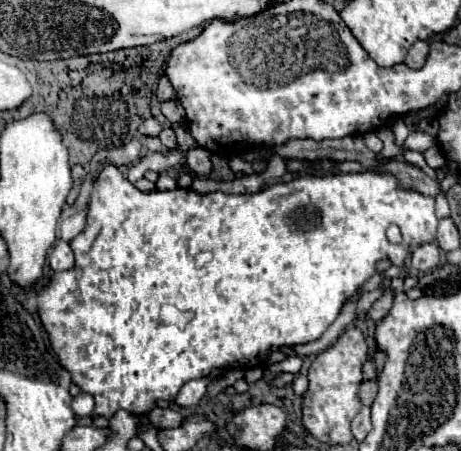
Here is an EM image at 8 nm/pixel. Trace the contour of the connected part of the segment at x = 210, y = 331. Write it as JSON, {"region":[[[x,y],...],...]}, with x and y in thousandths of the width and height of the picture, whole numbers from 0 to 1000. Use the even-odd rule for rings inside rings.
{"region":[[[230,366],[200,415],[195,437],[195,468],[191,468],[191,503],[152,534],[152,548],[165,565],[165,588],[148,601],[121,605],[104,636],[82,645],[82,698],[91,707],[91,721],[104,738],[108,765],[121,778],[130,809],[143,814],[156,827],[156,849],[165,849],[182,871],[195,871],[208,889],[204,920],[200,925],[243,925],[256,907],[273,907],[291,920],[312,920],[325,911],[338,894],[338,885],[377,885],[390,867],[390,858],[403,845],[451,836],[464,814],[495,818],[495,814],[564,814],[581,800],[586,774],[603,769],[633,769],[655,765],[694,752],[694,743],[725,716],[733,703],[742,676],[751,663],[790,632],[811,610],[811,588],[820,574],[842,570],[859,579],[859,588],[872,588],[876,574],[889,565],[894,548],[907,548],[924,534],[941,534],[946,525],[946,499],[950,486],[941,477],[941,437],[924,437],[902,424],[863,419],[863,397],[846,384],[738,384],[716,392],[685,392],[664,388],[651,397],[638,397],[629,406],[599,406],[586,410],[551,432],[495,432],[495,428],[425,428],[416,419],[373,419],[373,424],[325,424],[308,428],[299,424],[247,366]],[[846,499],[863,499],[872,512],[868,539],[846,539],[837,530],[837,508]],[[351,676],[382,676],[395,694],[408,694],[408,712],[399,725],[386,721],[356,721],[347,712],[347,681]]]}

